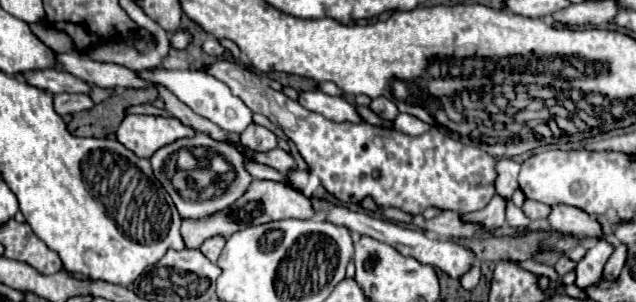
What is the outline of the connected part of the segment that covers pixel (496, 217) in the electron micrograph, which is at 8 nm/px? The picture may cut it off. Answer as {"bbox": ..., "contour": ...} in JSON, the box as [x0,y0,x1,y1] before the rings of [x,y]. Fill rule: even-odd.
{"bbox":[464,194,506,228],"contour":[[[496,194],[484,210],[478,210],[478,212],[472,212],[472,214],[464,214],[464,218],[472,220],[472,222],[482,222],[486,228],[496,228],[496,226],[504,226],[506,224],[504,212],[506,212],[506,198]]]}

